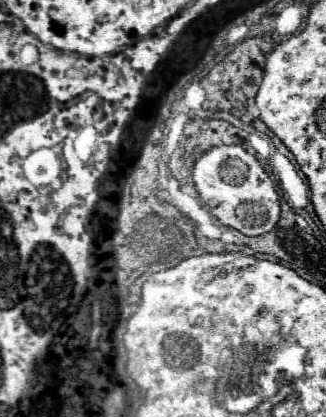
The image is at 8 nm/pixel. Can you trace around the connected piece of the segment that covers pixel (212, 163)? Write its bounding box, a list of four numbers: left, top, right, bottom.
[193,145,279,237]

